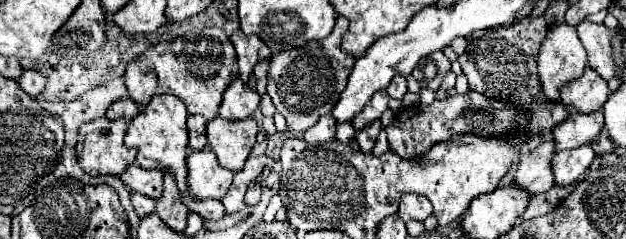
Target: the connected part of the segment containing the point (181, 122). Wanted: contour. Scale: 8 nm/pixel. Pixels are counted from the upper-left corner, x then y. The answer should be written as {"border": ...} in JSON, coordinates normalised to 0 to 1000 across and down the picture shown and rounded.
{"border":[[[251,402],[228,469],[206,510],[206,544],[200,569],[200,603],[219,619],[217,674],[227,703],[257,703],[270,711],[280,736],[289,845],[299,862],[302,887],[318,895],[324,921],[350,921],[359,895],[359,870],[350,837],[315,837],[302,812],[299,787],[299,460],[296,435],[276,402]]]}

